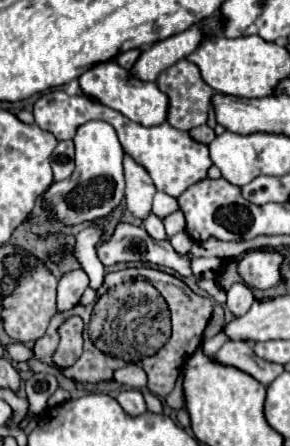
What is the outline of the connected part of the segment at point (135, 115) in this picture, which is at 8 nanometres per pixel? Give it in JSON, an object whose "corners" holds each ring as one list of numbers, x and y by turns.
{"corners":[[103,62,103,64,95,64,91,66,81,78,79,78,81,90,87,96,97,98,101,104,121,112,123,116,127,116,129,120,141,124,141,126,159,126,163,122,167,122,167,108,169,108,169,100,167,94,159,90,157,82,141,82,137,78,131,78,127,70,123,70,117,62]]}

